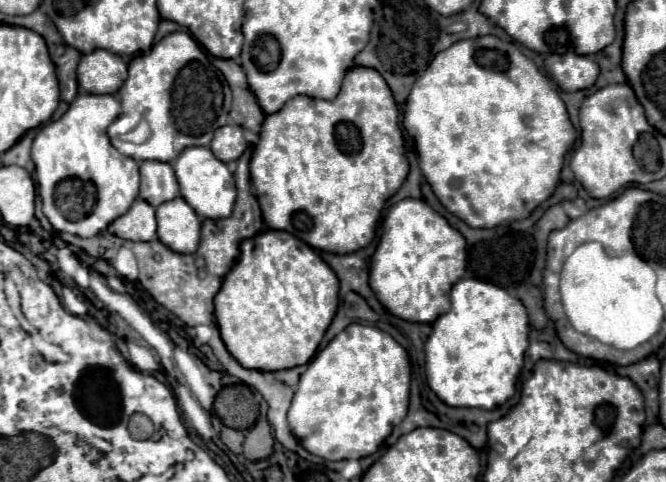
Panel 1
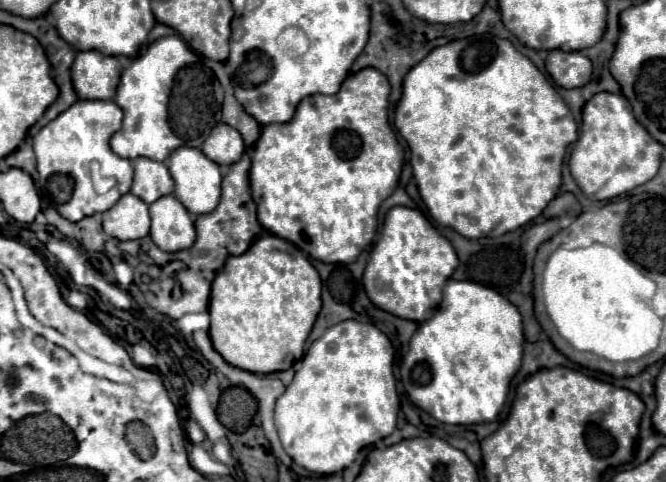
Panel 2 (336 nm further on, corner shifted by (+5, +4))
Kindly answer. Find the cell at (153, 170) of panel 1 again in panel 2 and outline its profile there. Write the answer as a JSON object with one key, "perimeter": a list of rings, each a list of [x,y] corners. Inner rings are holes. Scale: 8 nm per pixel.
{"perimeter":[[[136,158],[134,162],[134,178],[132,194],[142,198],[146,204],[152,204],[154,200],[172,194],[174,182],[170,178],[168,168],[162,162],[150,160],[150,158]]]}

